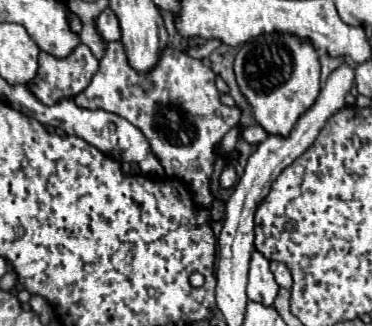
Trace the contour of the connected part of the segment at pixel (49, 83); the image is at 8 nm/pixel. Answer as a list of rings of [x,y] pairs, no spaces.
[[[78,44],[66,58],[56,58],[48,52],[40,52],[38,54],[38,74],[26,86],[42,104],[52,106],[58,100],[74,98],[76,94],[80,94],[90,84],[96,70],[98,70],[98,60],[92,56],[90,48],[84,46],[84,44]]]

